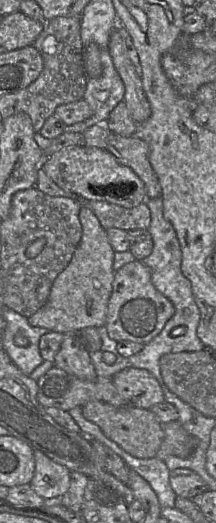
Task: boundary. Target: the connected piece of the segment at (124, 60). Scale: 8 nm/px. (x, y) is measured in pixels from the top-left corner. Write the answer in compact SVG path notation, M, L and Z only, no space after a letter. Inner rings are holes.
M117 28L110 36L108 51L125 86L123 101L133 120L141 125L149 119L151 108L143 90L141 78L135 72L134 66L127 56Z

